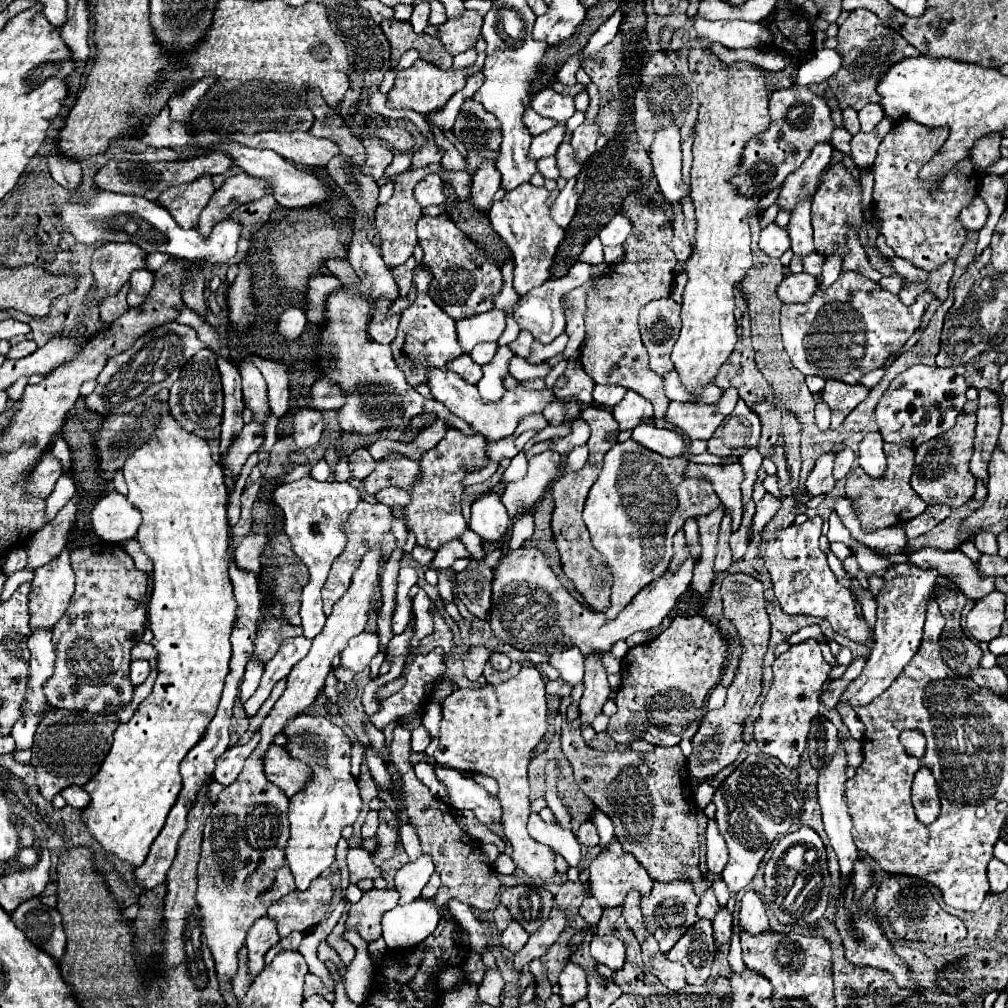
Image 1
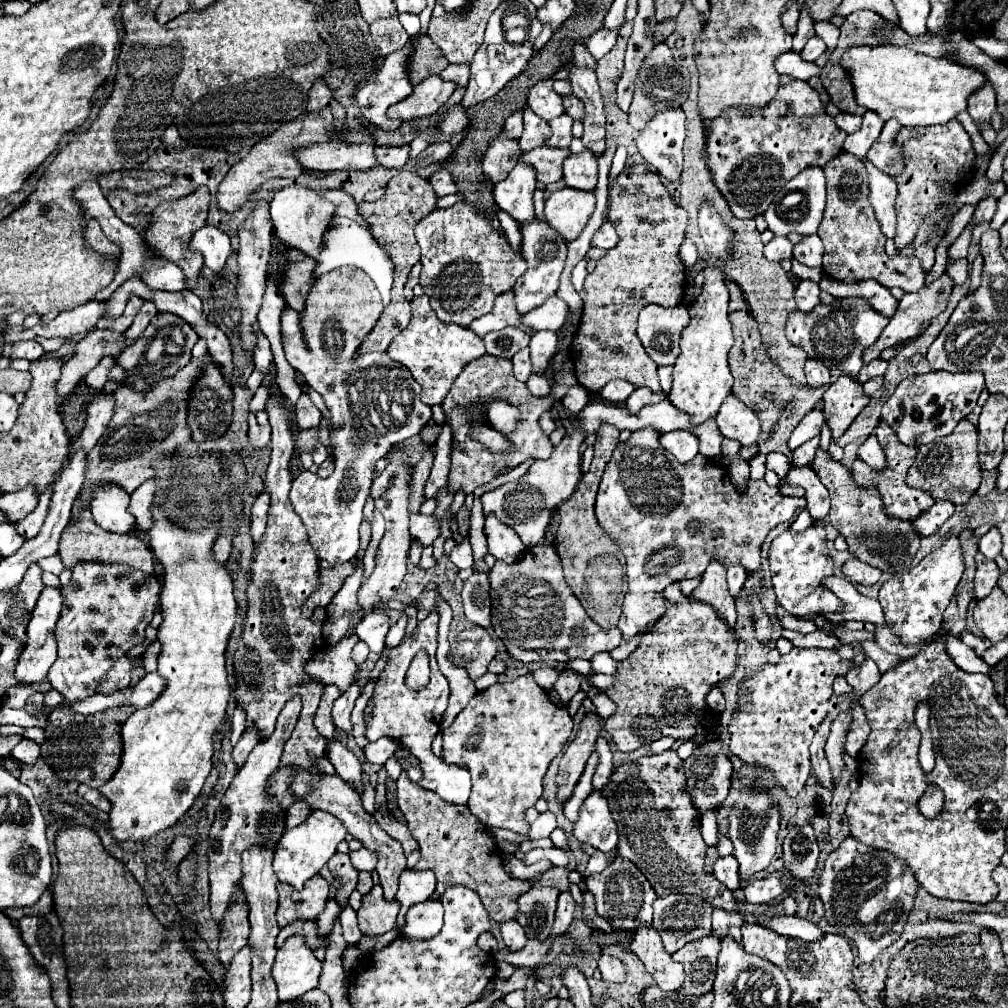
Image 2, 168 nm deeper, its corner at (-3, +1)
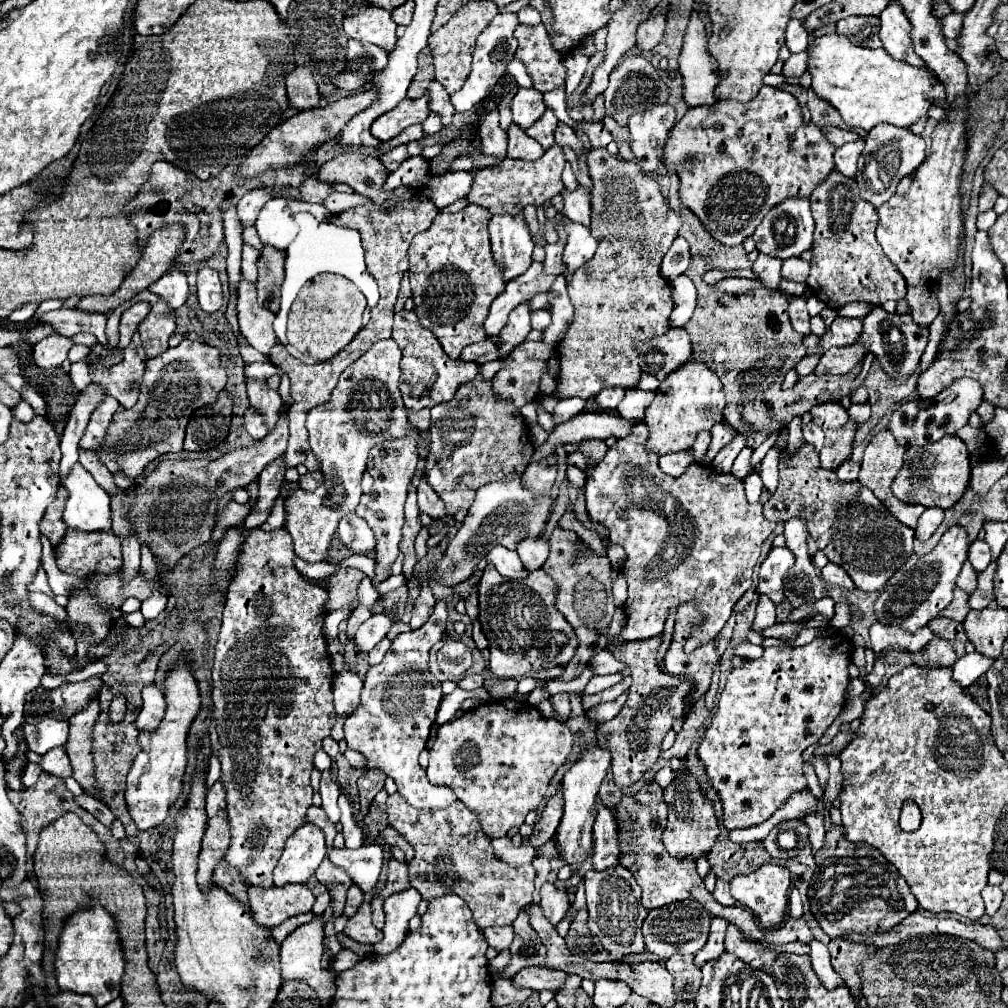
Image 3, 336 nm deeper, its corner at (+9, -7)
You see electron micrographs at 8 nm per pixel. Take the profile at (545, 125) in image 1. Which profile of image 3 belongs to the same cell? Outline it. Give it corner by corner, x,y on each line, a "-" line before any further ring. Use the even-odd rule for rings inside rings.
516,123
510,125
508,129
508,157
510,159
526,159
526,161
536,161
544,155
542,145
528,137
524,129
520,129

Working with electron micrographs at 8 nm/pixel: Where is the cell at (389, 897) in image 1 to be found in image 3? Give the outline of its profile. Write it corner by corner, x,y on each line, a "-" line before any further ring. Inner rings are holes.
370,903
360,905
360,909
348,919
344,933
358,943
378,943
382,939
382,931
372,925

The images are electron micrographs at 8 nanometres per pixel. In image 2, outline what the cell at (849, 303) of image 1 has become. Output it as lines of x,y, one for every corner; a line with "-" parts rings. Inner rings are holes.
834,299
832,305
818,305
812,313
790,313
786,335
794,345
800,345
810,359
824,363
828,369
840,369
856,377
862,367
862,353
880,337
886,317
880,317
864,299

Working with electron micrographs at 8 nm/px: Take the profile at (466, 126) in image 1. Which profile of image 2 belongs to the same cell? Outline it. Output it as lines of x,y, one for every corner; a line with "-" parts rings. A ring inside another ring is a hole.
522,111
512,113
506,119
506,125
504,125
503,131
506,131
510,137
520,137
520,133
522,133

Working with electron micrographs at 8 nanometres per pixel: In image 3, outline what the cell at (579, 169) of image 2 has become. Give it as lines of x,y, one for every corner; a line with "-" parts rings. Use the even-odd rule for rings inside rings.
578,185
576,189
564,189
562,193
564,199
564,215
570,221
590,225
590,191
584,185

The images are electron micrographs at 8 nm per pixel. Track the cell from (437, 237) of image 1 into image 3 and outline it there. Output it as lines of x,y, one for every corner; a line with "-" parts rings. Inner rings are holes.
474,203
458,213
438,213
432,227
418,233
408,247
414,313
422,327
438,337
450,359
456,359
466,345
486,337
482,323
490,303
506,289
504,271
490,253
488,217
490,213

